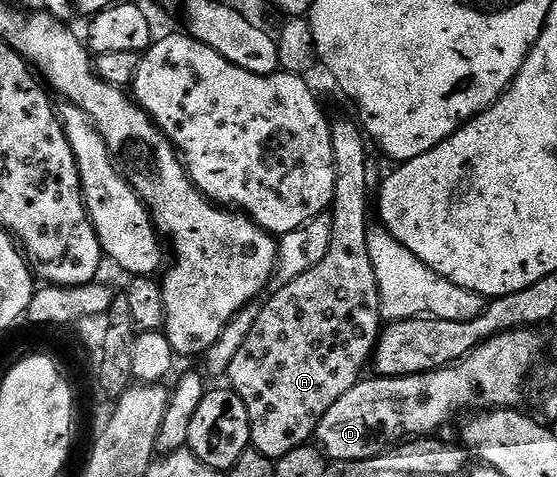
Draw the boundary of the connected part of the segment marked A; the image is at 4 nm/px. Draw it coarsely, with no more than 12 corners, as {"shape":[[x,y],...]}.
{"shape":[[331,124],[329,253],[225,376],[251,447],[308,446],[379,339],[367,147]]}

